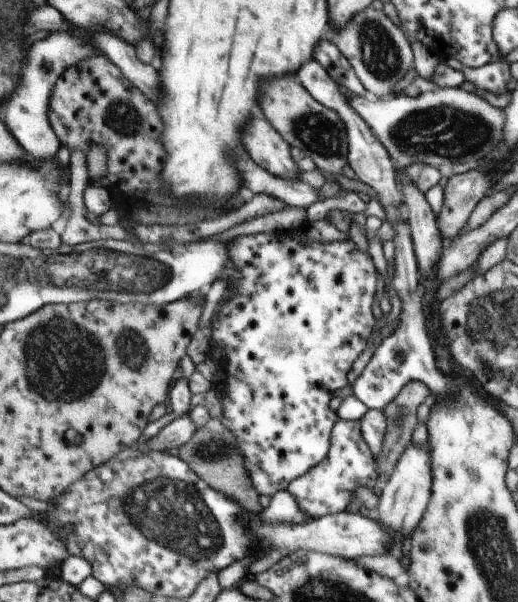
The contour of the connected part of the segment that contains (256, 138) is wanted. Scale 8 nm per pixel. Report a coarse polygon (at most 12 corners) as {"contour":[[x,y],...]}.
{"contour":[[254,116],[242,134],[260,166],[282,178],[300,168],[292,146],[266,118]]}

